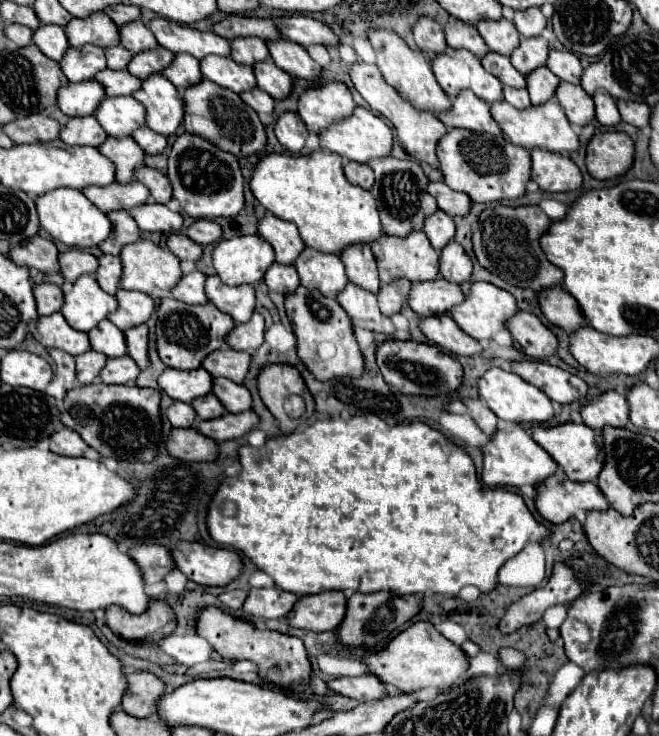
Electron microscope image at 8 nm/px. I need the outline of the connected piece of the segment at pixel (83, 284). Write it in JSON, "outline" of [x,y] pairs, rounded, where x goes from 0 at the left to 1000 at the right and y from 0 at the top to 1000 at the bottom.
{"outline":[[[121,374],[103,398],[97,398],[94,428],[118,450],[137,450],[149,436],[176,420],[176,406],[152,393],[140,374]]]}

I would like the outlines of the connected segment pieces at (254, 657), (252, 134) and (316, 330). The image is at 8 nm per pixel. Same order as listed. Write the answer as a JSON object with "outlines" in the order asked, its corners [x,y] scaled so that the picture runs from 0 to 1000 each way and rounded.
{"outlines":[[[[307,825],[297,841],[297,857],[307,863],[340,895],[379,895],[392,904],[395,920],[422,931],[422,933],[443,933],[446,928],[467,931],[470,923],[470,898],[461,882],[461,874],[452,865],[440,865],[410,855],[388,855],[379,844],[352,838],[349,833],[331,825]]],[[[307,107],[297,115],[288,115],[276,126],[279,137],[279,170],[282,178],[294,183],[307,183],[337,205],[346,205],[358,213],[376,213],[382,208],[392,208],[404,197],[404,178],[395,167],[392,156],[379,143],[373,143],[361,126],[340,121],[322,110]]],[[[455,387],[455,393],[434,401],[431,417],[434,428],[440,428],[443,447],[452,458],[452,482],[480,515],[495,518],[522,510],[543,512],[549,507],[552,490],[546,471],[534,455],[534,436],[507,404],[495,404],[483,395],[470,395]]]]}

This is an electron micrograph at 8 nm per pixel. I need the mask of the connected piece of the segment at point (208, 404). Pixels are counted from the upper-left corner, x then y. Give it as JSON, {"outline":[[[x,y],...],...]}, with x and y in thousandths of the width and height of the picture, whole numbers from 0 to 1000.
{"outline":[[[322,534],[294,542],[291,545],[291,553],[294,553],[294,558],[297,558],[297,564],[303,569],[322,569],[322,567],[334,567],[340,561],[337,548]]]}

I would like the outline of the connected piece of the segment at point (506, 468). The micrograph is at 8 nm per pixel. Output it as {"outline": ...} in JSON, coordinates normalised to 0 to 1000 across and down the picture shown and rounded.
{"outline":[[[783,577],[777,586],[753,583],[753,588],[744,591],[741,602],[731,605],[731,618],[734,618],[731,654],[744,662],[765,662],[765,659],[771,662],[807,659],[810,662],[847,637],[841,624],[816,602],[810,602],[810,596],[789,577]]]}

